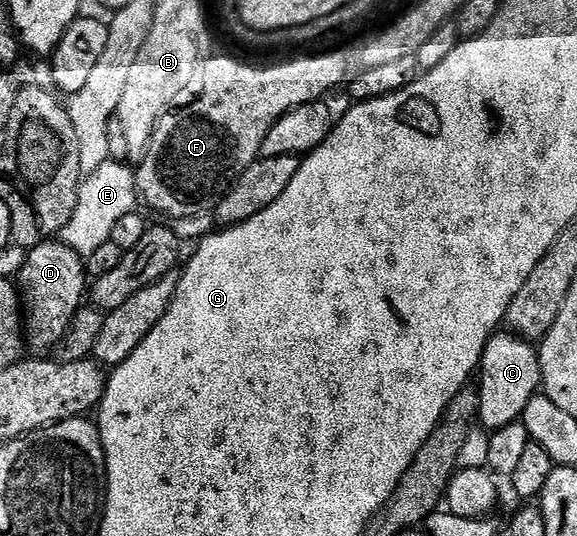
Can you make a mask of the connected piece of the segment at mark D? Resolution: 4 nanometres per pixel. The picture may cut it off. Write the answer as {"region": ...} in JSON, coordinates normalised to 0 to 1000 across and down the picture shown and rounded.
{"region":[[[83,446],[45,472],[29,513],[29,537],[42,586],[42,640],[52,666],[83,666],[102,644],[127,590],[146,565],[153,534],[146,483],[114,451]]]}

